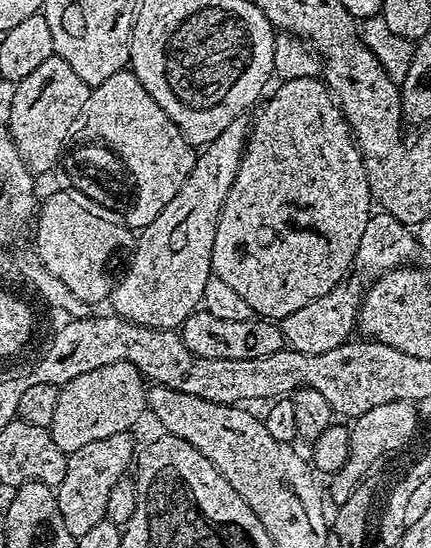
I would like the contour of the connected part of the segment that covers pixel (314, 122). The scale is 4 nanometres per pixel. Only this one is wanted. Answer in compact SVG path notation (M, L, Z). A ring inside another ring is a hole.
M288 78L278 84L280 86L275 91L273 91L274 89L270 91L271 99L269 99L269 94L266 101L254 111L254 114L256 113L255 122L253 118L249 126L247 147L243 149L243 159L239 165L239 171L229 188L229 196L221 208L221 216L217 220L217 236L213 236L213 256L211 257L214 277L220 278L251 309L248 311L268 320L280 320L289 316L297 308L302 308L305 304L329 292L349 274L354 264L354 254L357 252L361 236L364 235L365 224L369 223L373 213L371 189L359 145L355 143L355 137L351 135L351 125L340 112L335 97L327 91L326 82L319 78Z

